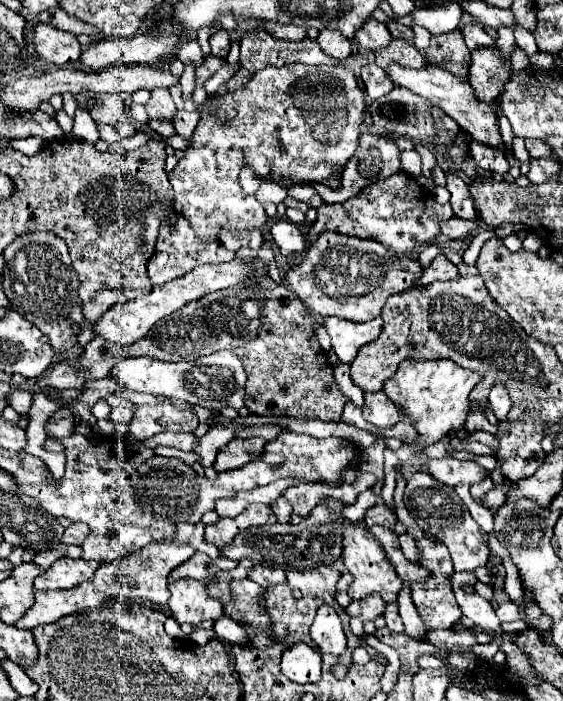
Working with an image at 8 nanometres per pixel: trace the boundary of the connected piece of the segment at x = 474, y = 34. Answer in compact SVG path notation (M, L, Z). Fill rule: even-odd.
M465 25L463 29L463 37L465 37L465 43L467 43L467 47L473 51L473 49L479 49L479 47L491 47L491 45L495 45L495 41L493 41L493 37L489 37L485 31L483 31L483 27L481 25Z

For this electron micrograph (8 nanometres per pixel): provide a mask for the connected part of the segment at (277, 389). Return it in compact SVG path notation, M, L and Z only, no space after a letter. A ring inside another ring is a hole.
M271 277L249 279L225 291L209 293L203 299L187 303L183 309L175 311L171 319L155 323L155 327L137 343L119 347L115 343L103 343L103 339L93 339L85 345L81 369L69 363L53 365L45 375L37 377L35 385L45 389L79 389L85 379L103 379L109 369L123 357L149 355L161 361L197 359L201 355L211 355L221 349L233 351L245 371L247 371L247 391L245 405L253 415L267 417L293 417L293 419L319 419L319 421L343 421L343 407L349 403L345 395L337 389L333 381L333 365L327 353L321 355L321 345L315 337L313 315L303 315L305 305L287 291L285 285L277 285Z

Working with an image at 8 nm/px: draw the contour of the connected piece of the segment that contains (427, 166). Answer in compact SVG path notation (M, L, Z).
M417 145L415 151L417 151L417 153L421 155L421 159L423 159L423 175L431 177L429 171L435 167L435 157L433 157L433 153L431 153L427 147L423 147L423 145Z

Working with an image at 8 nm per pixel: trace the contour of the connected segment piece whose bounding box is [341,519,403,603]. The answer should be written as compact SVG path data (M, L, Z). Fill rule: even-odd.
M341 519L341 523L343 523L343 555L341 557L343 557L347 571L353 575L353 583L349 587L349 597L363 599L371 593L379 593L387 603L395 601L403 581L395 575L395 569L389 565L375 535L371 535L371 531L367 531L363 521L351 523L349 519Z

